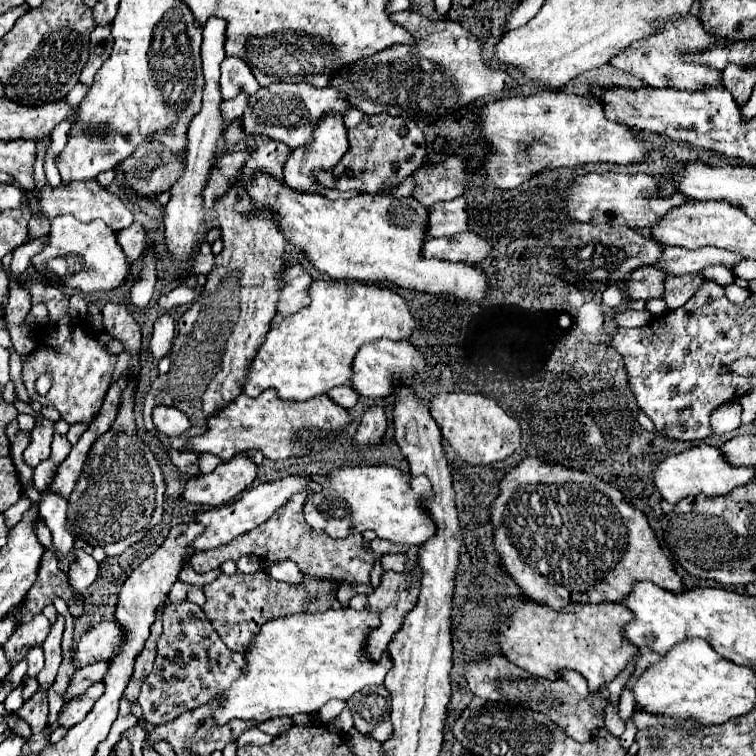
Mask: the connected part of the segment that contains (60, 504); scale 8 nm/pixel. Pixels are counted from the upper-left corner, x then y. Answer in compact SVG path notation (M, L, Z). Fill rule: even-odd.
M57 468L51 472L51 476L47 480L47 490L43 492L43 500L39 502L39 516L49 526L55 550L67 554L74 546L75 537L71 532L67 532L67 516L65 516L68 507L67 500L63 500L59 494L51 492L51 484L55 480L55 474L57 474Z

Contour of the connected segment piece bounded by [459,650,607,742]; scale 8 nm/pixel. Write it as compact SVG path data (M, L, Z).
M497 650L491 652L491 656L487 654L481 660L465 664L465 670L459 670L459 674L467 680L467 686L475 696L483 700L507 700L509 704L543 712L545 716L549 716L553 724L561 726L577 742L587 742L591 738L593 726L601 728L603 724L603 714L607 708L607 692L603 692L603 688L591 692L587 682L577 672L563 669L559 671L559 679L545 680L541 676L531 676L529 672L519 670Z

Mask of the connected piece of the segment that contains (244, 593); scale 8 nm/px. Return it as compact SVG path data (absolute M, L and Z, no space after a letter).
M259 570L255 574L221 574L217 580L205 586L205 596L207 602L203 606L205 616L215 628L215 610L219 614L219 636L227 644L227 648L235 652L245 652L247 644L253 640L255 634L259 634L261 624L279 618L279 616L289 616L297 612L323 612L329 610L329 600L335 598L339 584L327 582L327 580L309 580L305 576L303 584L293 586L285 584L279 580L273 580L267 572Z

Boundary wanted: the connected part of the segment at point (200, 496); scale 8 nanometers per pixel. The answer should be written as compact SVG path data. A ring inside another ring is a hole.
M237 454L229 462L219 464L215 472L191 478L185 486L183 498L201 506L223 506L247 490L255 476L257 466L245 454Z

